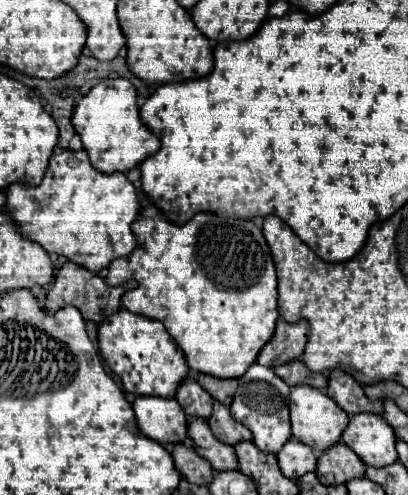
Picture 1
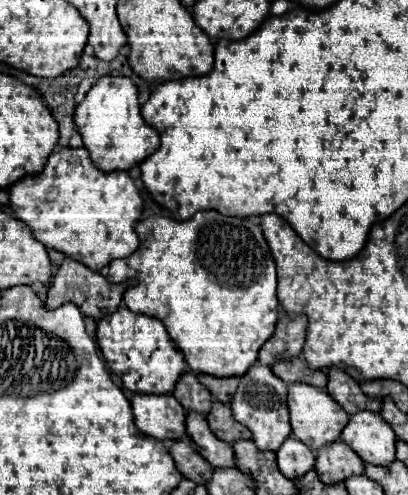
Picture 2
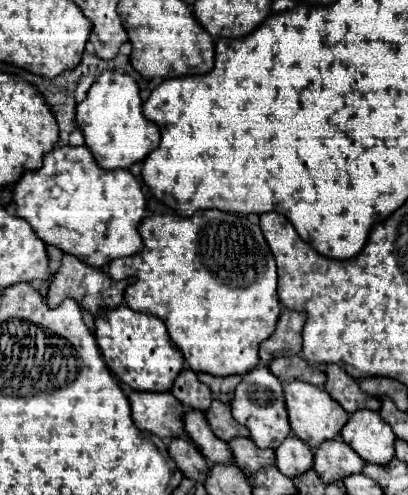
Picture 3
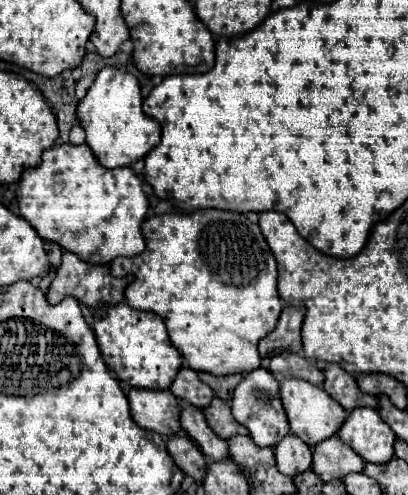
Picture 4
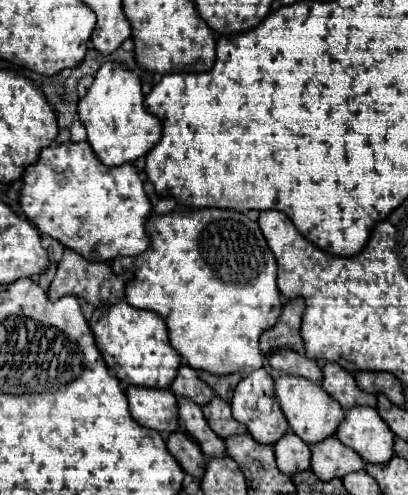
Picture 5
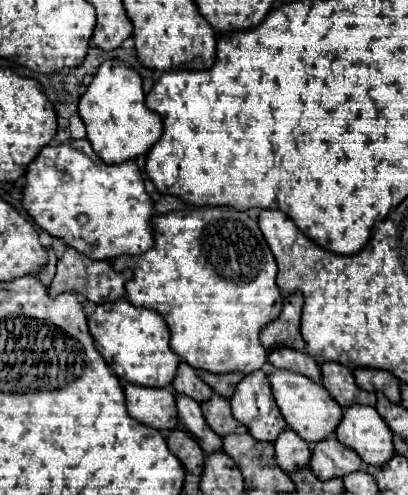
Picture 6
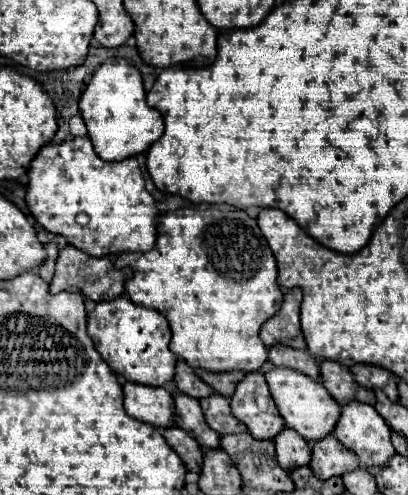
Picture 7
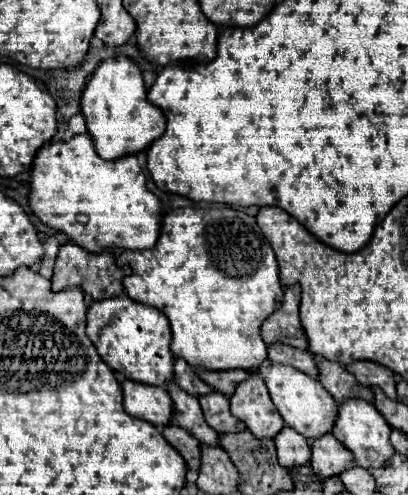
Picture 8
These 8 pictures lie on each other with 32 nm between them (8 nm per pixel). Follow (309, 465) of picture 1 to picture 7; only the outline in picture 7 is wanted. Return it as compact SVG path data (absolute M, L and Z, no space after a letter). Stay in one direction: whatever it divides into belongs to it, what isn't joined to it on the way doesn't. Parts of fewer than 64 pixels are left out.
M284 428L274 442L276 442L276 460L284 470L310 464L310 446L292 428Z

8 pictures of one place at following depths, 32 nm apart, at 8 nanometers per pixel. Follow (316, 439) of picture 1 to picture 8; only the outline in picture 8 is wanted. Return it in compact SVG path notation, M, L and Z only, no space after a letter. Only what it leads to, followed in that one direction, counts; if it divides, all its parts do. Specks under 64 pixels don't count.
M264 364L258 370L258 374L264 378L270 390L272 402L276 404L286 426L294 428L296 432L300 432L304 438L310 438L310 440L324 436L332 430L332 424L336 422L336 416L338 416L338 404L336 400L332 400L332 396L318 380L284 364Z

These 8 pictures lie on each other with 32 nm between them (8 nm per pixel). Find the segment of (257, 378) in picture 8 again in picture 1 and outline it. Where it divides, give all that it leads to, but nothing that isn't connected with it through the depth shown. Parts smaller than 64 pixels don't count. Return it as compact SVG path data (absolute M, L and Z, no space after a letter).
M252 364L246 370L246 374L238 378L238 390L230 406L230 412L238 422L250 428L250 432L254 434L254 444L262 452L278 454L282 444L286 444L288 438L292 438L290 418L288 418L288 396L290 396L290 386L284 384L284 380L280 380L280 376L272 372L272 368Z

